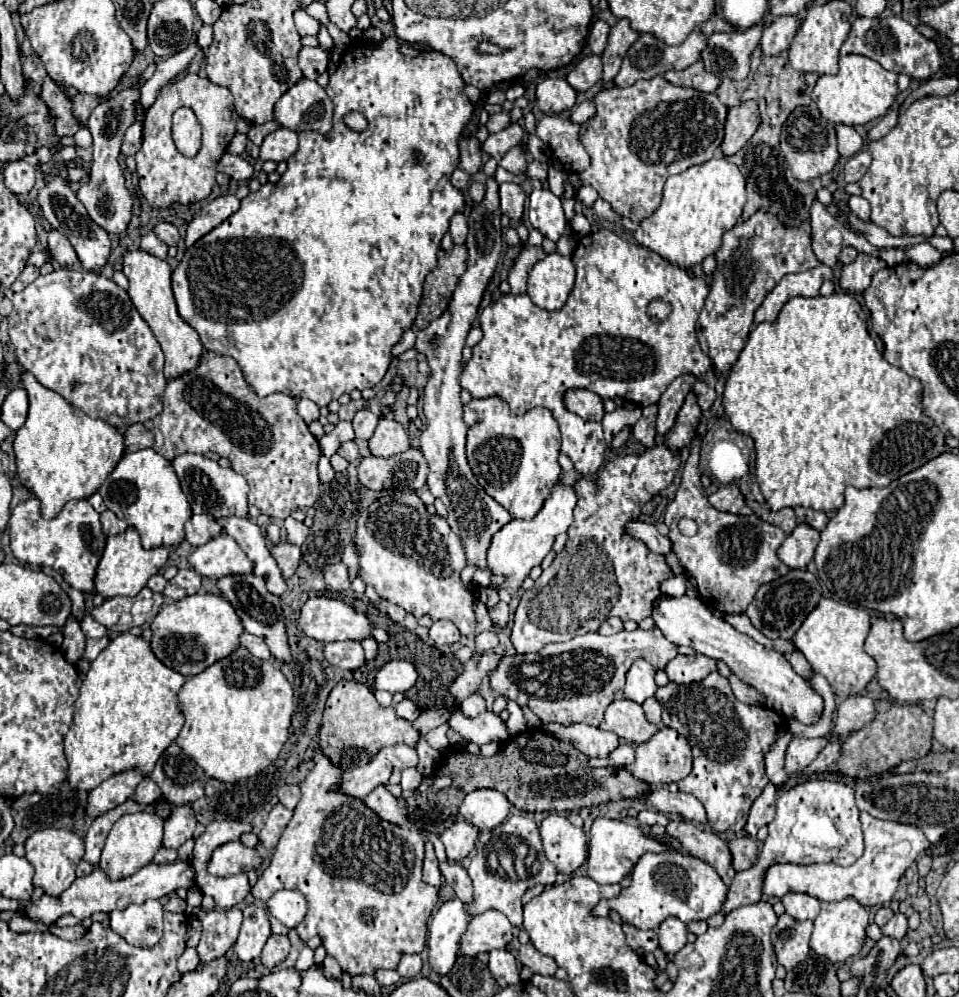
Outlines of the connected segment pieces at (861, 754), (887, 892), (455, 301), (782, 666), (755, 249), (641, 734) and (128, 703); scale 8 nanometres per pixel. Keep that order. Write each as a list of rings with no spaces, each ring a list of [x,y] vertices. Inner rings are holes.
[[[877,700],[877,716],[871,724],[867,724],[861,732],[851,734],[845,744],[841,746],[841,758],[839,762],[831,768],[833,772],[841,772],[843,776],[855,776],[857,780],[869,780],[875,776],[885,776],[889,772],[889,768],[905,762],[905,760],[913,760],[913,758],[921,758],[931,750],[931,736],[933,736],[933,718],[929,718],[917,704],[909,706],[895,706],[889,700]]]
[[[867,812],[861,814],[863,836],[865,836],[865,852],[863,856],[847,868],[839,868],[837,864],[773,864],[765,870],[761,888],[763,894],[783,898],[787,892],[803,892],[815,896],[819,900],[843,900],[855,898],[861,906],[881,906],[889,902],[899,886],[899,878],[903,872],[929,848],[929,840],[917,826],[897,824],[897,822],[883,822]]]
[[[493,178],[487,180],[487,192],[485,200],[473,208],[469,214],[469,236],[465,242],[469,250],[467,260],[467,272],[459,280],[451,302],[447,310],[433,320],[425,330],[417,332],[417,344],[415,350],[423,352],[427,358],[427,364],[431,368],[429,382],[423,390],[423,414],[425,414],[425,426],[419,436],[419,450],[429,466],[427,476],[427,488],[429,492],[439,498],[447,510],[447,522],[455,534],[461,536],[467,564],[475,564],[479,568],[485,568],[485,552],[489,548],[491,536],[501,530],[507,522],[513,520],[513,516],[497,504],[475,480],[467,458],[465,458],[465,434],[467,424],[463,422],[463,402],[459,398],[461,394],[461,350],[465,346],[467,332],[471,330],[473,320],[477,318],[479,304],[483,300],[483,292],[497,268],[497,260],[501,254],[501,210],[499,210],[499,192],[497,182]]]
[[[687,594],[683,598],[659,596],[653,606],[653,620],[669,642],[677,646],[689,646],[707,658],[723,660],[735,676],[739,676],[745,684],[753,686],[757,692],[765,696],[767,708],[781,712],[787,720],[795,718],[803,724],[819,722],[823,714],[823,698],[819,692],[811,688],[811,684],[805,678],[801,678],[791,668],[789,660],[781,652],[765,648],[747,634],[737,632],[723,618],[713,616],[713,612],[699,598],[691,598]]]
[[[765,212],[753,214],[747,222],[737,222],[735,228],[725,232],[723,246],[715,256],[717,268],[705,308],[699,314],[697,340],[703,352],[713,360],[715,374],[721,374],[731,368],[743,350],[753,326],[753,314],[775,284],[789,272],[803,272],[819,266],[819,260],[811,250],[809,222],[799,228],[785,228],[777,218]]]
[[[615,700],[607,708],[599,728],[615,732],[619,738],[633,746],[637,746],[639,742],[649,742],[657,730],[653,724],[645,720],[641,704],[633,700]]]
[[[129,632],[113,638],[83,678],[75,718],[65,736],[69,784],[79,790],[93,790],[113,774],[131,768],[151,774],[157,758],[183,728],[185,718],[179,710],[177,692],[185,682],[187,676],[155,658],[145,638]]]

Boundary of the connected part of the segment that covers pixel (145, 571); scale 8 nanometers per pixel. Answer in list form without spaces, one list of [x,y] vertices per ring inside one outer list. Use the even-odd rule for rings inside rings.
[[[129,526],[123,534],[107,538],[107,546],[105,546],[103,558],[97,568],[97,576],[95,576],[95,592],[101,594],[103,598],[113,598],[113,596],[131,596],[133,598],[145,588],[145,584],[151,576],[159,574],[165,568],[167,560],[169,560],[167,546],[145,550],[141,546],[139,532],[133,526]]]

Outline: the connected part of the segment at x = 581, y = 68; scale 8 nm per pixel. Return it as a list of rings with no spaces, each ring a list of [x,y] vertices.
[[[587,56],[583,58],[569,74],[567,82],[577,92],[587,92],[591,86],[595,86],[601,80],[601,58],[599,56]]]

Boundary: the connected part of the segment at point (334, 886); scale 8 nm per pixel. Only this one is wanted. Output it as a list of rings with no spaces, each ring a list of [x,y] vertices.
[[[319,744],[315,746],[313,762],[313,770],[301,782],[301,802],[275,846],[269,868],[251,888],[251,894],[257,900],[269,900],[277,890],[297,888],[309,902],[309,912],[297,930],[299,938],[305,942],[313,936],[321,936],[327,954],[333,956],[351,978],[375,974],[381,968],[397,970],[403,954],[421,954],[425,948],[427,918],[439,902],[439,890],[421,880],[423,836],[417,828],[395,826],[381,820],[363,800],[343,794],[339,790],[343,770],[319,750]]]

